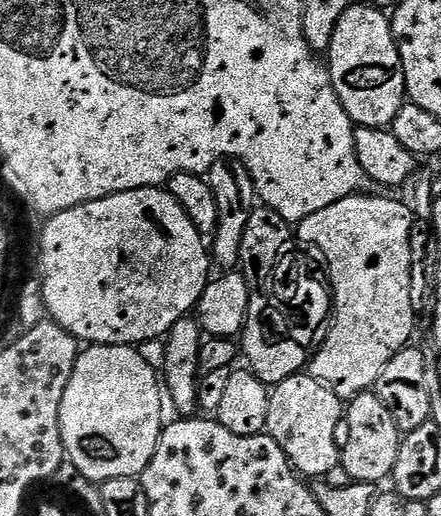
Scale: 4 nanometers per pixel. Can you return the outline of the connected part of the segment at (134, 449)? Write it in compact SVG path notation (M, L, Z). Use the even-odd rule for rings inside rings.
M85 346L74 365L70 385L62 393L60 428L67 462L97 485L114 477L139 477L150 465L166 423L163 402L158 371L142 359L135 346Z

